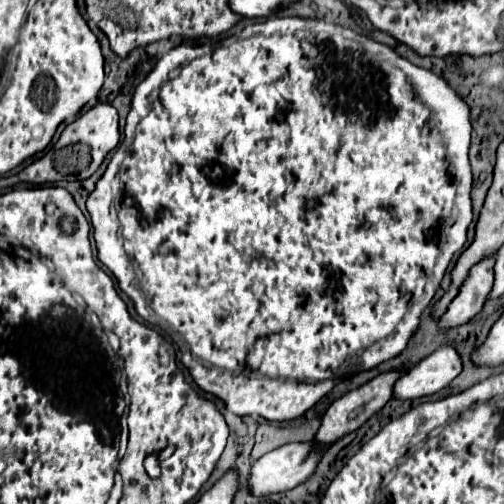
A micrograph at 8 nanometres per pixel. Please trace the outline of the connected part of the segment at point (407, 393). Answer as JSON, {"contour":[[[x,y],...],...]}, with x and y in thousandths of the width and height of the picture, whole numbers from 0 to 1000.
{"contour":[[[883,683],[796,746],[780,770],[780,786],[796,794],[855,786],[887,770],[895,754],[915,742],[915,734],[919,718],[911,698],[895,683]]]}

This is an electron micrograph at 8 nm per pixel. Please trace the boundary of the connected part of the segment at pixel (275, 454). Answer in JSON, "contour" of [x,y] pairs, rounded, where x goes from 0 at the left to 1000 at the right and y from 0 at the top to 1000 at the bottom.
{"contour":[[[625,873],[613,877],[581,877],[581,881],[565,881],[534,901],[526,901],[522,909],[514,909],[502,921],[502,944],[498,944],[498,972],[502,980],[534,980],[534,976],[562,976],[562,972],[577,972],[585,964],[593,964],[597,956],[613,952],[629,925],[633,925],[633,909],[641,909],[641,901],[657,889],[661,881],[649,885],[633,885]]]}

